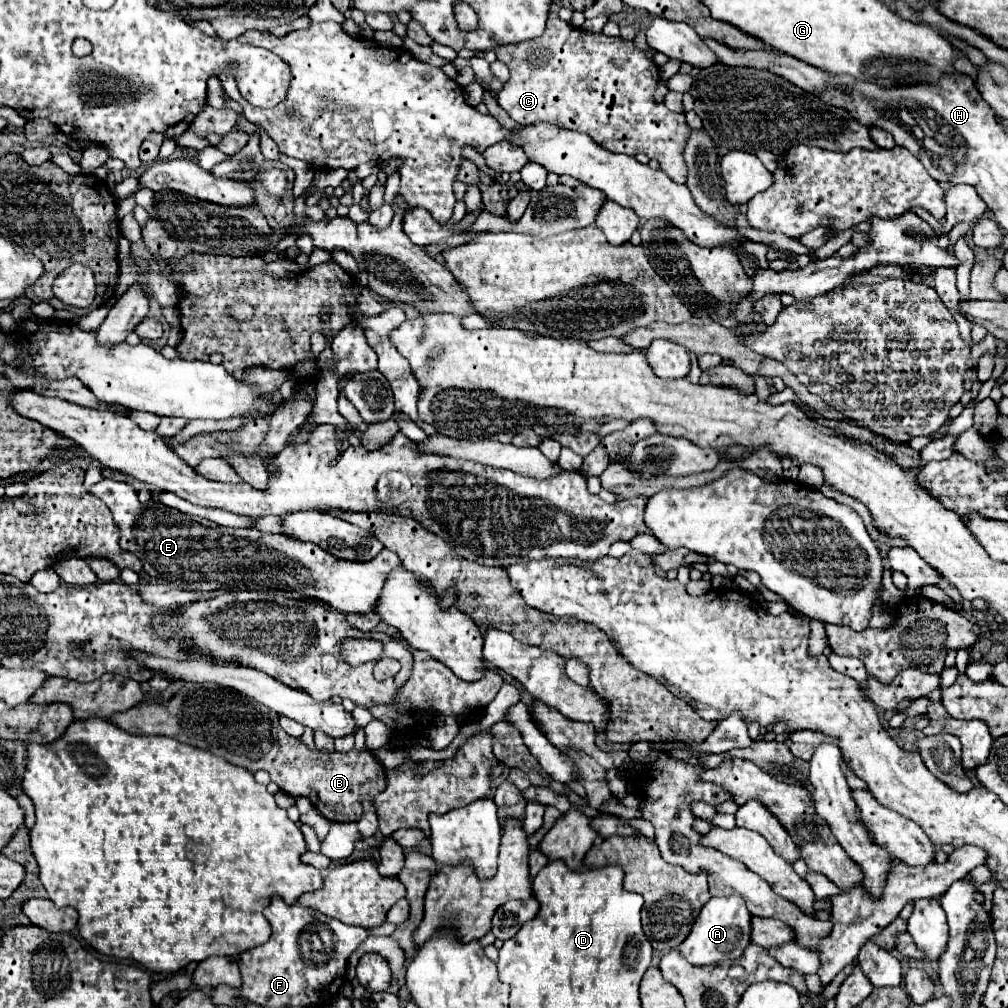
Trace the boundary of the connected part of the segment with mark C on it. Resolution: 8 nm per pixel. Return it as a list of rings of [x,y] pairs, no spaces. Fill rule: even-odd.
[[[553,4],[543,36],[537,40],[525,40],[521,44],[509,44],[509,48],[497,48],[495,54],[501,62],[509,66],[511,78],[505,82],[503,90],[497,94],[499,106],[519,124],[539,124],[549,122],[559,128],[585,132],[593,138],[595,144],[609,152],[621,154],[647,154],[649,158],[661,164],[661,170],[669,174],[679,184],[685,182],[685,162],[683,162],[683,144],[689,134],[683,112],[671,112],[665,104],[655,102],[655,90],[661,82],[661,72],[653,62],[653,50],[637,50],[633,42],[623,38],[609,38],[605,34],[587,32],[583,28],[569,26],[557,18],[559,6]]]

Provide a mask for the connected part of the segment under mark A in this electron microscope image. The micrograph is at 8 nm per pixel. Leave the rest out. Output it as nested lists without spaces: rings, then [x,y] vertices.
[[[723,896],[711,898],[701,908],[689,936],[679,946],[679,950],[691,964],[705,966],[737,960],[749,944],[751,944],[751,912],[747,910],[745,900],[741,896]]]

